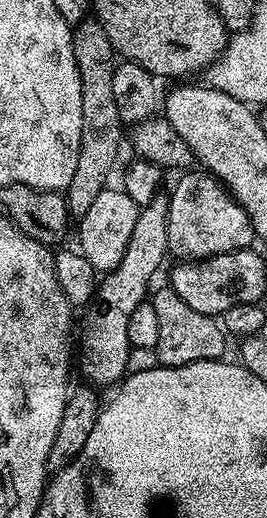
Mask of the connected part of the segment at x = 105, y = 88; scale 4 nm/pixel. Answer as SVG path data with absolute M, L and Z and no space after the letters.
M85 20L75 27L73 33L74 56L82 78L82 142L79 160L65 193L69 215L76 220L84 217L91 203L109 185L108 180L120 152L124 125L118 115L113 98L113 70L116 51L99 21Z

